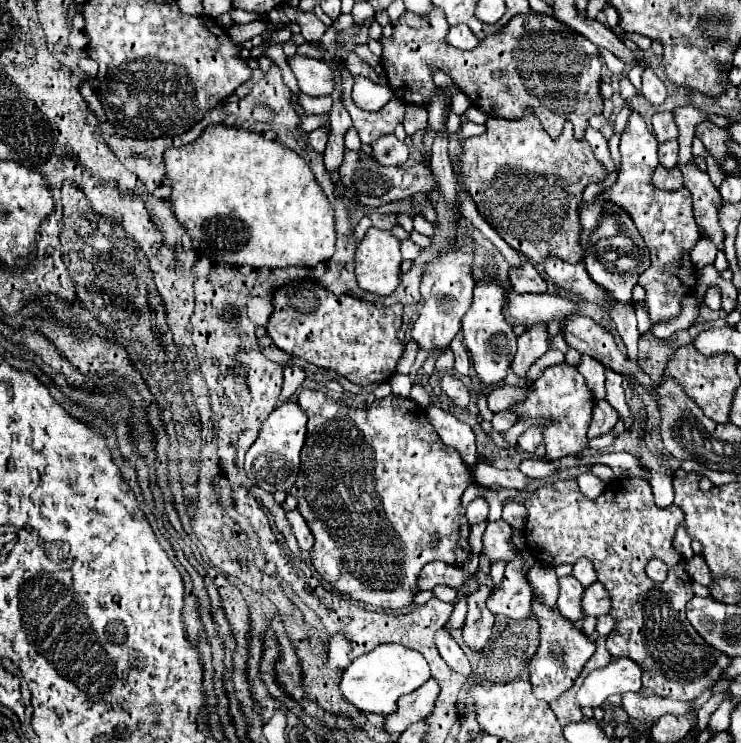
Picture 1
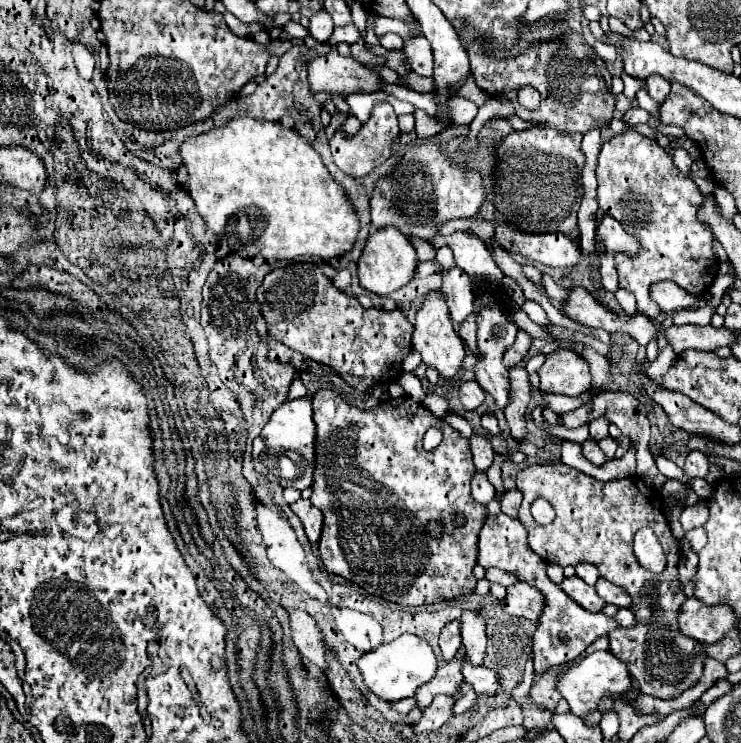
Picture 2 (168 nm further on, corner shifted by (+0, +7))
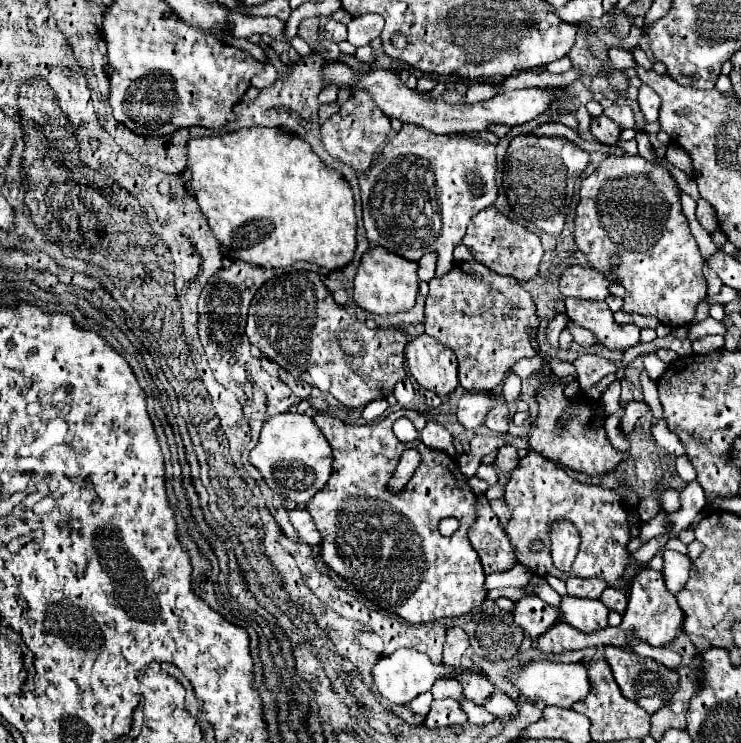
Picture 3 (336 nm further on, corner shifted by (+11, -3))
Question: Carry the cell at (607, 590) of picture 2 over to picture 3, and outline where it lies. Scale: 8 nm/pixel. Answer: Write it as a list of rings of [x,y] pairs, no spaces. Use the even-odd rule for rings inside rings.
[[[607,588],[603,594],[601,594],[601,600],[603,604],[609,608],[609,610],[615,610],[619,614],[625,612],[625,604],[627,604],[627,592],[625,590],[617,590],[617,588]]]

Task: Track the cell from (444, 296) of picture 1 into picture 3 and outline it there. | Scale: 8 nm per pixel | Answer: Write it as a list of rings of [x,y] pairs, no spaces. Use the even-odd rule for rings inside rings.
[[[427,334],[413,338],[405,346],[407,366],[417,384],[437,396],[449,396],[459,386],[457,358],[451,348],[437,344]]]

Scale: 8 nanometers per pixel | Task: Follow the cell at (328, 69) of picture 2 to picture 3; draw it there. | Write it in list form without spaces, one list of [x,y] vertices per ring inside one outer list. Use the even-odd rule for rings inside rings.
[[[327,62],[327,66],[323,68],[323,82],[325,84],[333,82],[339,88],[343,88],[343,86],[353,86],[355,90],[367,88],[371,92],[375,104],[389,118],[397,118],[405,124],[425,126],[427,130],[431,130],[435,134],[481,132],[493,122],[501,122],[501,124],[507,124],[507,126],[525,124],[525,122],[531,122],[533,118],[537,118],[539,114],[543,114],[545,110],[549,110],[549,106],[553,102],[553,86],[511,90],[511,92],[505,92],[505,94],[501,94],[493,100],[479,102],[479,104],[467,104],[465,102],[465,92],[459,92],[459,90],[443,90],[443,94],[439,98],[431,98],[429,92],[423,94],[419,90],[411,90],[405,84],[401,84],[399,76],[393,70],[373,68],[373,70],[367,70],[367,72],[357,72],[357,70],[349,68],[345,64],[339,64],[339,62]]]

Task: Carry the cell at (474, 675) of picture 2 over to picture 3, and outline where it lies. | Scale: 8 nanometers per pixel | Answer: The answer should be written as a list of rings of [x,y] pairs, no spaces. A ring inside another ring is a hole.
[[[493,692],[489,696],[489,700],[483,704],[483,708],[487,708],[491,714],[495,714],[499,718],[503,718],[503,716],[517,716],[519,714],[515,700],[511,700],[503,692]]]

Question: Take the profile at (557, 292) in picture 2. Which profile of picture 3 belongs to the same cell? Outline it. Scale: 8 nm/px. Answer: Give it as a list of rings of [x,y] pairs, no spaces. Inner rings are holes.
[[[571,320],[567,322],[567,328],[571,330],[573,340],[575,340],[579,346],[593,346],[593,344],[597,344],[597,338],[595,338],[595,336],[593,336],[593,332],[589,332],[587,328],[581,328],[581,326],[573,324]]]

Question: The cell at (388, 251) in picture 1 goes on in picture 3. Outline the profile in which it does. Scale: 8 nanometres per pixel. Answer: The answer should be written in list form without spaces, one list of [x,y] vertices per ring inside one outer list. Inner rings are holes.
[[[381,246],[371,248],[363,260],[361,266],[357,268],[357,276],[355,276],[355,288],[353,288],[353,300],[359,308],[371,312],[371,314],[379,314],[379,316],[387,316],[387,314],[397,314],[397,312],[405,312],[409,308],[415,306],[415,298],[419,294],[419,278],[417,278],[417,262],[405,260]]]

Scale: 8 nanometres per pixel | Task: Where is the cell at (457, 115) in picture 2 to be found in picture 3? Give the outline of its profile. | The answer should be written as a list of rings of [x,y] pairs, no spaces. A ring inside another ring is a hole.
[[[473,84],[467,90],[467,102],[483,102],[483,100],[491,100],[493,96],[499,96],[501,88],[497,88],[495,84]]]

